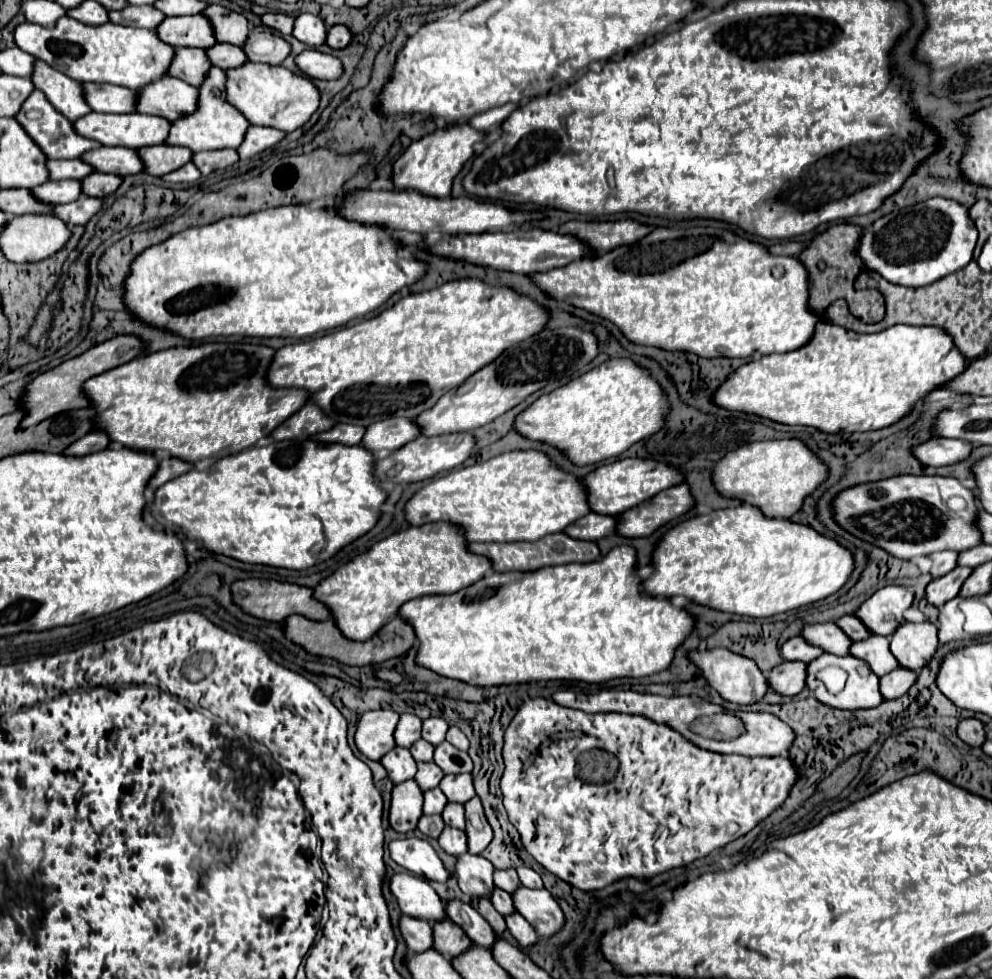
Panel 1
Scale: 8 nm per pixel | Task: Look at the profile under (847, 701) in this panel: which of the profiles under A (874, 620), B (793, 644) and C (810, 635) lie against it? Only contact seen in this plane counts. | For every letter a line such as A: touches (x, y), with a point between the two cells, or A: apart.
A: apart
B: touches (815, 658)
C: touches (835, 654)

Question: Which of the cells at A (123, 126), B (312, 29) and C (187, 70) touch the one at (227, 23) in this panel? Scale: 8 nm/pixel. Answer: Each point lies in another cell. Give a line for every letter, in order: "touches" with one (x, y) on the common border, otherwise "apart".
A: apart
B: apart
C: apart

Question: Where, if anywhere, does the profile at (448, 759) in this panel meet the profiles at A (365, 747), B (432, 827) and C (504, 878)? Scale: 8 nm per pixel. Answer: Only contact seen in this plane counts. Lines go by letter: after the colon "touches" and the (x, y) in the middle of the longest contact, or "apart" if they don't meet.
A: apart
B: apart
C: apart

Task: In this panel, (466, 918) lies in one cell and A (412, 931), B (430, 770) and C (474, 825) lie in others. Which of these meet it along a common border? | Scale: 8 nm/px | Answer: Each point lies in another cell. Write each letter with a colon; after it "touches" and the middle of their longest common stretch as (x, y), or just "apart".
A: apart
B: apart
C: apart

